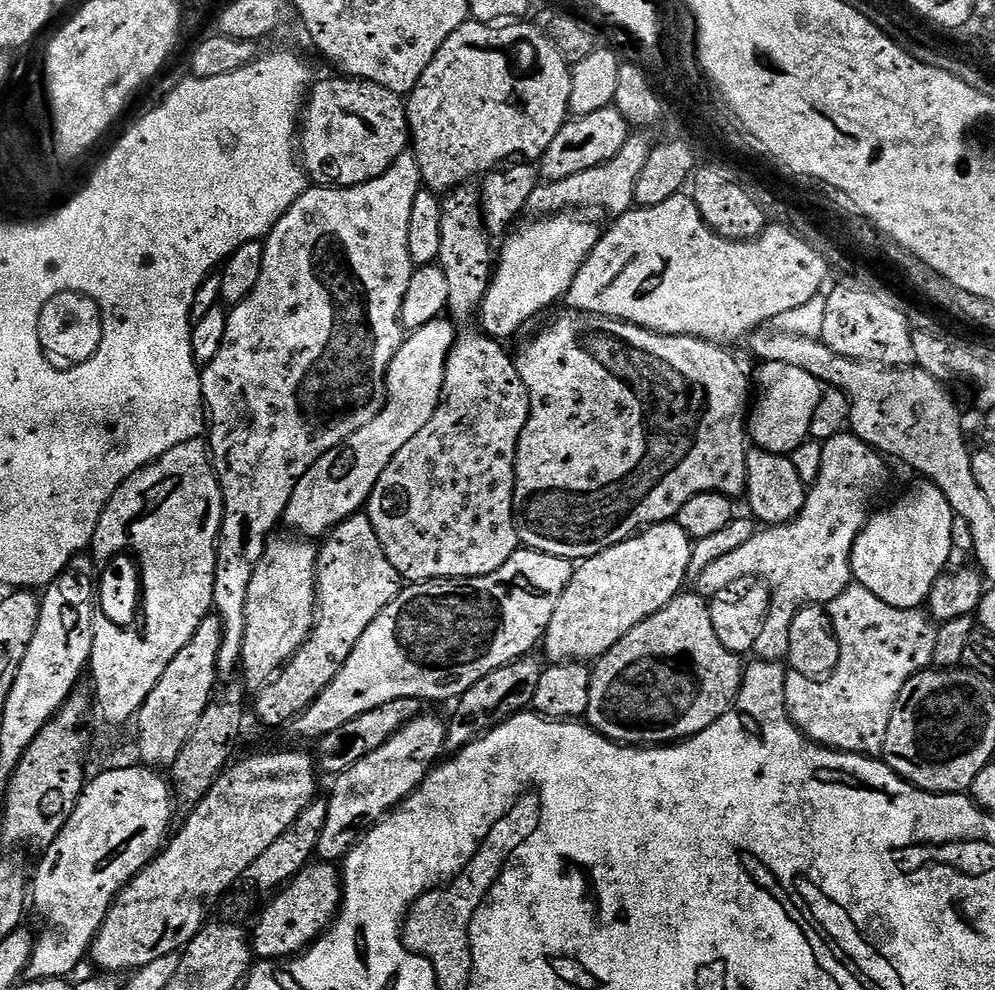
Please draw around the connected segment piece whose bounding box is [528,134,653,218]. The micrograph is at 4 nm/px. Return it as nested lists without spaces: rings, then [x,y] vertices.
[[[644,134],[629,135],[626,146],[610,158],[602,166],[594,166],[590,170],[582,170],[582,174],[572,174],[570,178],[562,178],[541,183],[528,199],[528,208],[536,214],[559,214],[571,209],[571,204],[580,208],[593,208],[596,212],[605,212],[608,218],[624,216],[632,211],[636,204],[636,183],[638,174],[642,174],[642,166],[646,166],[646,158],[650,158],[653,145],[648,144]]]

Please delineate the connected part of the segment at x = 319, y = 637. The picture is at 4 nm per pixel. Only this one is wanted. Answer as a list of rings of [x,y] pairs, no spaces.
[[[367,515],[352,516],[323,537],[316,554],[316,625],[308,641],[288,659],[278,675],[255,693],[257,718],[268,728],[280,728],[283,724],[285,727],[298,719],[334,682],[334,674],[354,654],[358,638],[390,606],[401,587],[402,578],[390,566],[390,558],[386,558]]]

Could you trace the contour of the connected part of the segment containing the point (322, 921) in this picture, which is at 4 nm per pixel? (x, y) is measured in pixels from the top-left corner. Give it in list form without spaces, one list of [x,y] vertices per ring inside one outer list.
[[[309,862],[267,901],[268,909],[255,917],[256,929],[250,932],[253,953],[260,960],[279,961],[301,955],[336,923],[343,898],[341,869],[332,862]]]

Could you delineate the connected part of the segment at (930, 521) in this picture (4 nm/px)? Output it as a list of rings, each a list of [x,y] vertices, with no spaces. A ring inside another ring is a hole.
[[[920,482],[913,492],[908,492],[893,508],[871,517],[860,537],[854,542],[852,551],[852,574],[855,583],[861,584],[870,594],[882,598],[895,608],[920,608],[927,601],[934,582],[949,567],[948,559],[954,556],[950,530],[954,513],[946,494],[931,482]]]

